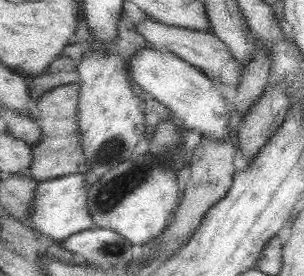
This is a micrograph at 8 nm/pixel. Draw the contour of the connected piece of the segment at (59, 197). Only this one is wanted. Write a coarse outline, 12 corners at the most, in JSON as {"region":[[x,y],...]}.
{"region":[[84,176],[37,182],[23,224],[55,241],[92,229]]}

